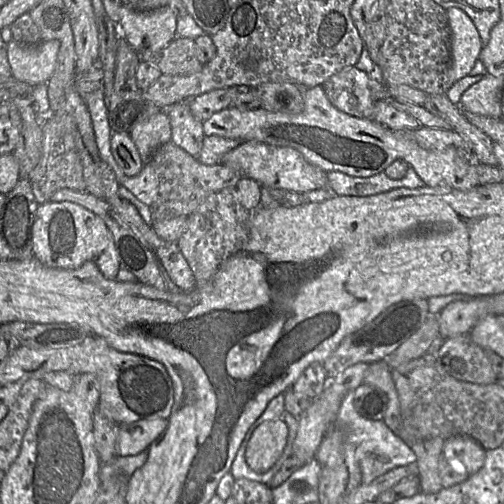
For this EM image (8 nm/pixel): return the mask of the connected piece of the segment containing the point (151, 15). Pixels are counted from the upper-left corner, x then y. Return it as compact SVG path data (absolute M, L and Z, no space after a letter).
M122 5L120 21L116 24L120 38L125 39L128 44L140 54L141 52L159 51L176 37L177 17L173 10L167 5L145 12L136 11Z

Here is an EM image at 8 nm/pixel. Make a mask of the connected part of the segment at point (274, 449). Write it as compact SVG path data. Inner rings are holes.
M282 418L262 422L248 441L246 463L257 473L267 472L280 458L287 438L288 427Z

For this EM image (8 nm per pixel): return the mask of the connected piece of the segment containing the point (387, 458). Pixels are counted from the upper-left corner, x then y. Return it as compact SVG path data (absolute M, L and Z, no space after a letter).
M352 391L342 400L334 426L342 428L346 442L355 445L355 456L360 465L361 484L369 484L389 470L399 466L413 466L416 455L409 445L395 434L382 420L372 420L362 416L354 404Z

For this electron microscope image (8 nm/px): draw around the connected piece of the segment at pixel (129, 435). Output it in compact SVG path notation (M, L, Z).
M141 419L120 426L117 440L118 456L137 455L162 435L168 427L168 419Z

